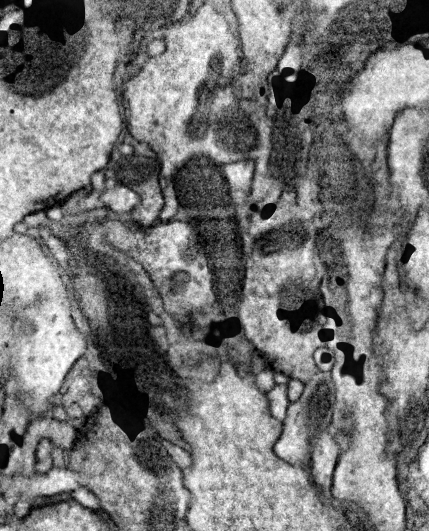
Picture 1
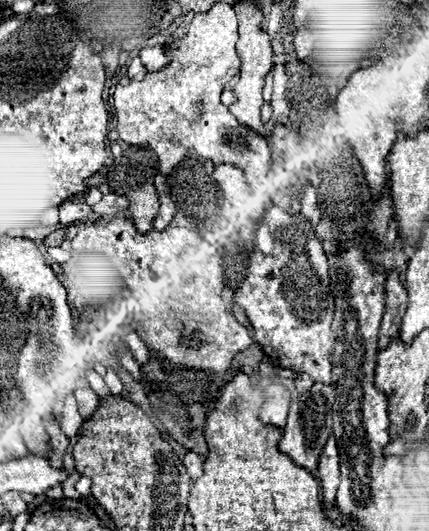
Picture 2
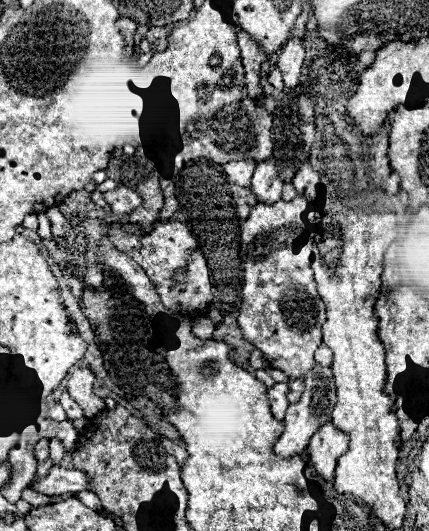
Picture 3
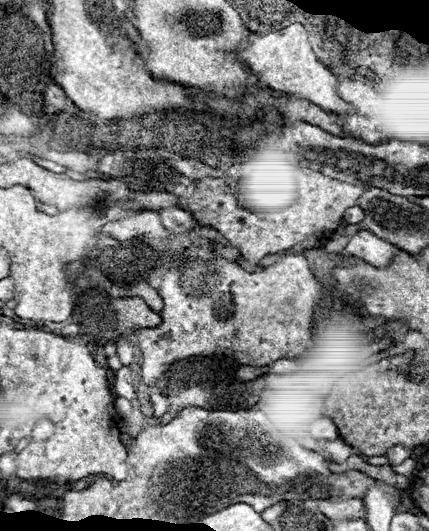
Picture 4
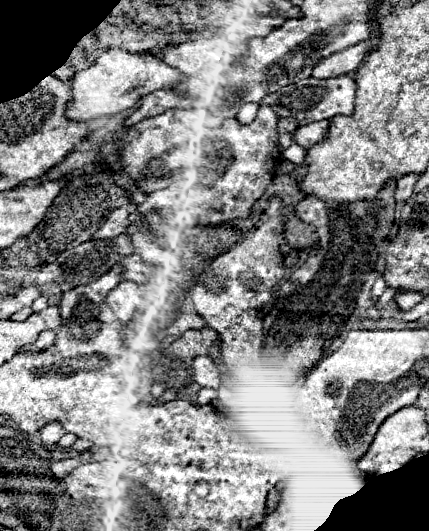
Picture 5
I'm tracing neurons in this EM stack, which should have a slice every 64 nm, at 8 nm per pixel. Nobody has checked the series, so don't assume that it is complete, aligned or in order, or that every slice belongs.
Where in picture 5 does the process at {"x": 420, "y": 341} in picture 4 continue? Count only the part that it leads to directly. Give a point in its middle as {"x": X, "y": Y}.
{"x": 405, "y": 185}

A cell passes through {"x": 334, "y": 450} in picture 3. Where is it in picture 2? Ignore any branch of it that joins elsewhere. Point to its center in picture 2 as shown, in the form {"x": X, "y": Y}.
{"x": 329, "y": 468}

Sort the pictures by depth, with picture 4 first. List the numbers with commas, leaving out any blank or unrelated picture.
4, 2, 5, 1, 3

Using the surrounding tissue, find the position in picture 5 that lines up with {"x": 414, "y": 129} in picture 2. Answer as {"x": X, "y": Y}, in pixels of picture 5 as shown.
{"x": 2, "y": 170}

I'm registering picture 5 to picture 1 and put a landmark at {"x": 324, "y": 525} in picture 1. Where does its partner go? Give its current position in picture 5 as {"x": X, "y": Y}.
{"x": 391, "y": 33}

